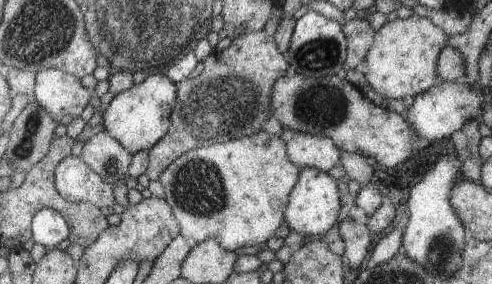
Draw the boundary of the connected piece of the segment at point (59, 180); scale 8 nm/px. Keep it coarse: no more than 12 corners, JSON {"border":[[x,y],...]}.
{"border":[[83,158],[56,166],[57,192],[69,202],[115,204],[111,185]]}

